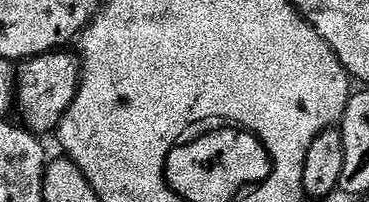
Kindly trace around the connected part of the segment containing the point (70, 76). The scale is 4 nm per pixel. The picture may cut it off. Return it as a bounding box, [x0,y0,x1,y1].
[16,49,82,137]

